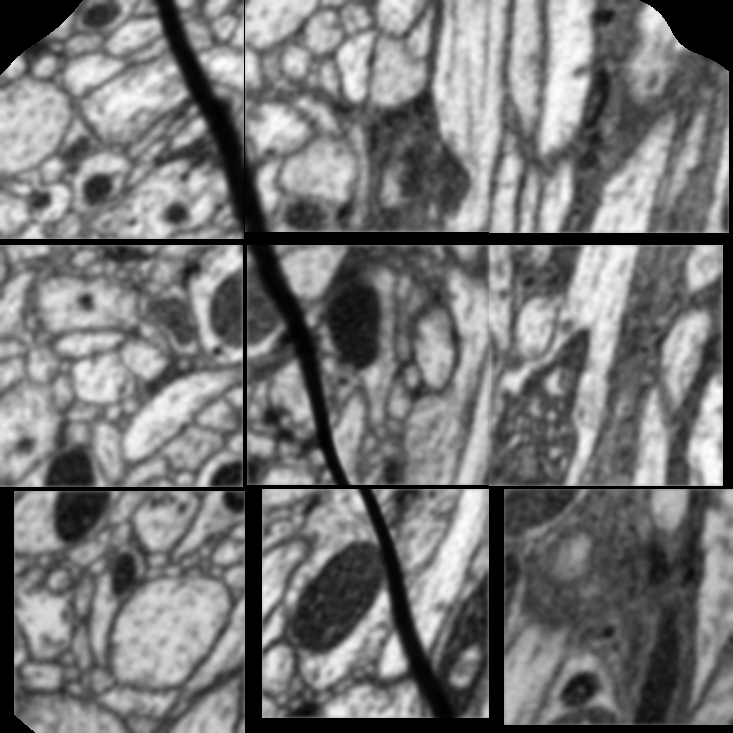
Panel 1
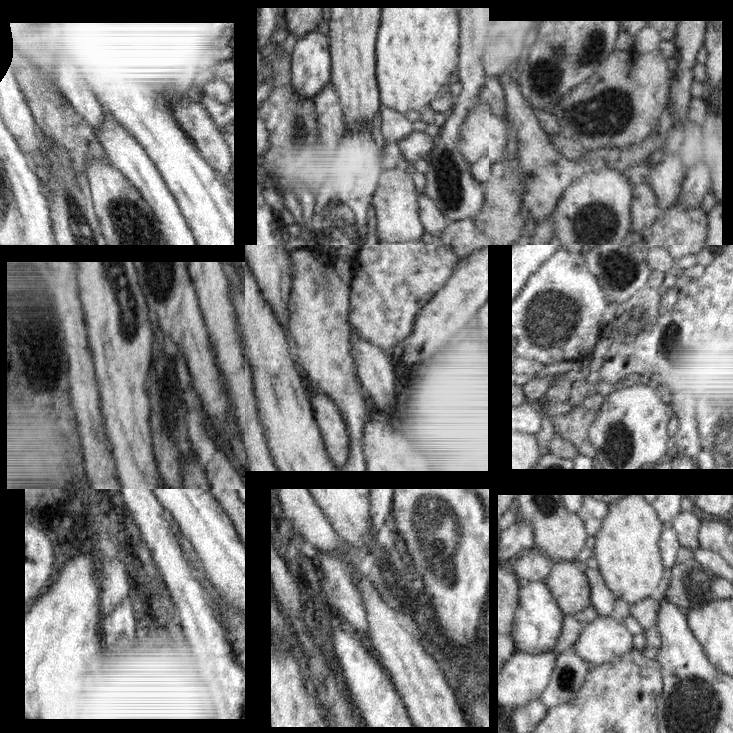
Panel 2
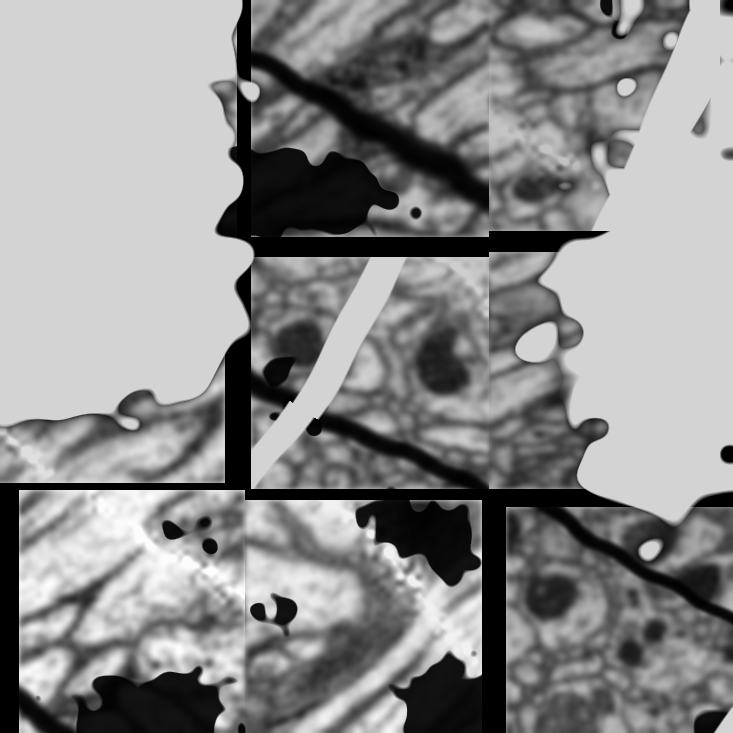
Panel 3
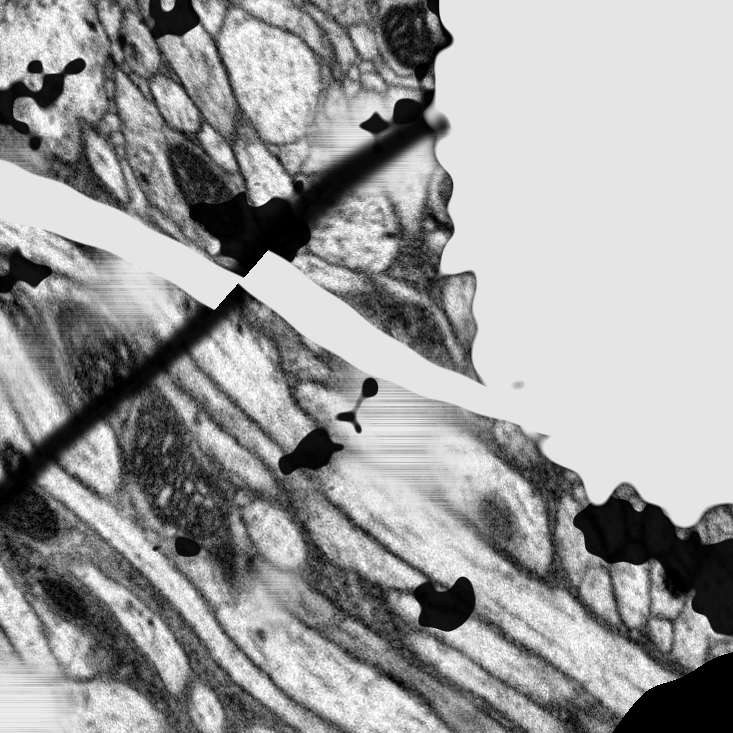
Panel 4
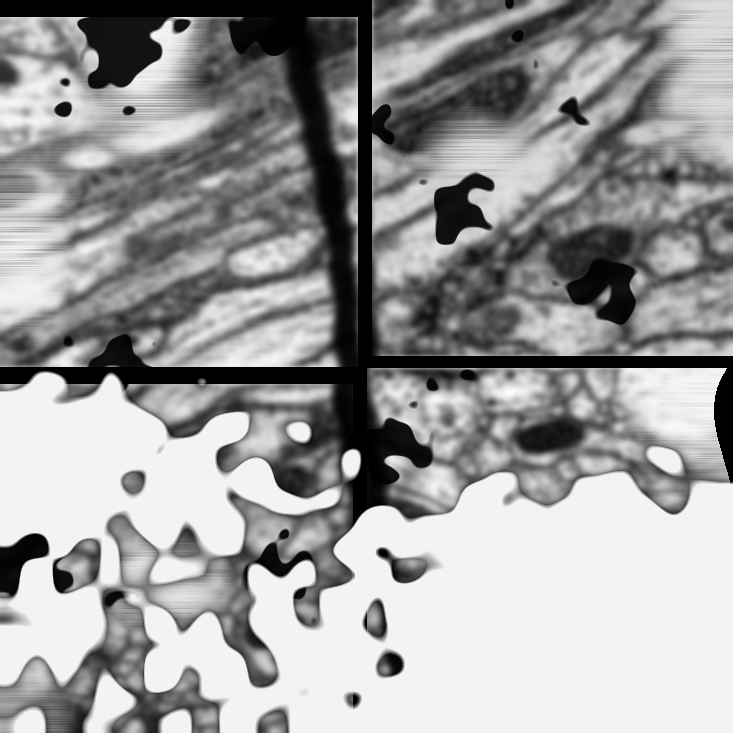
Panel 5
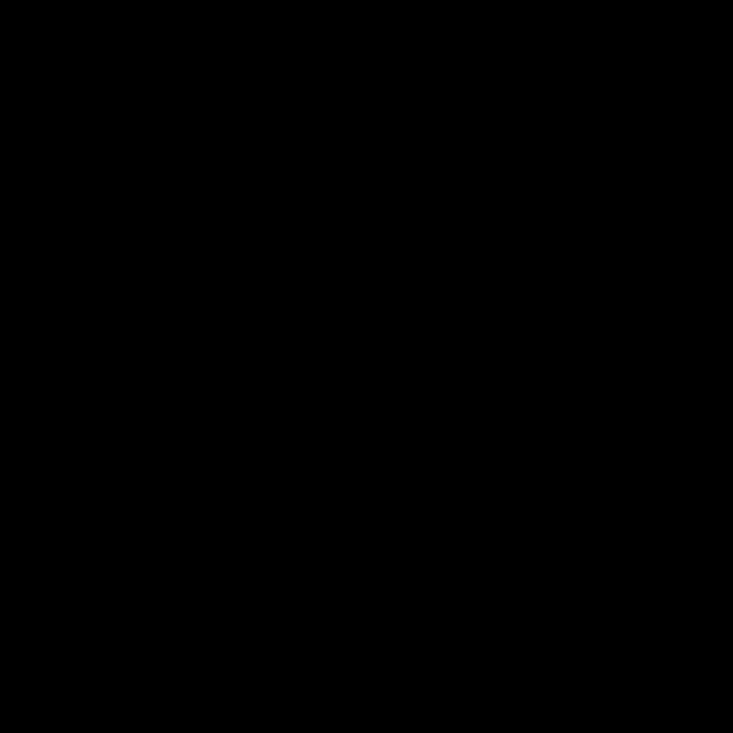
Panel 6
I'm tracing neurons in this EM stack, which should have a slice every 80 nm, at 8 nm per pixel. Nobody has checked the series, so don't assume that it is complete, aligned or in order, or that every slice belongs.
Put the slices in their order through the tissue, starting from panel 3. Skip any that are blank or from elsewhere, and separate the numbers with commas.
3, 2, 5, 4, 1

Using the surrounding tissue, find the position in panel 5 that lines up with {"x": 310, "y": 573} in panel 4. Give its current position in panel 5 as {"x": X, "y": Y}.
{"x": 210, "y": 273}

